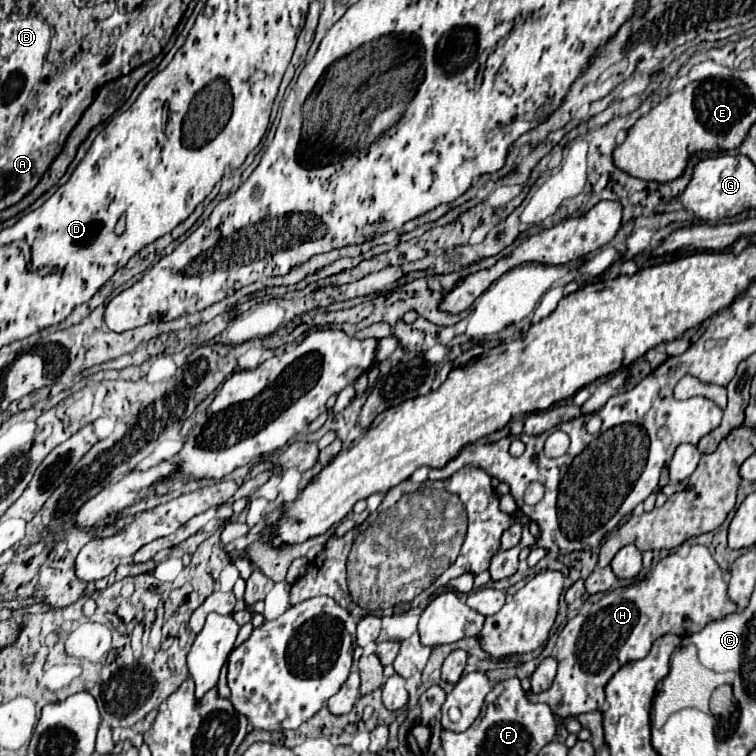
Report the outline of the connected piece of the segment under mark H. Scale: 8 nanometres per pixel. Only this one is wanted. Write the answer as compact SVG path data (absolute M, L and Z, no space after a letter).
M691 546L687 556L671 554L663 558L641 582L607 592L599 602L591 604L589 614L585 616L577 614L565 624L563 632L557 638L557 646L555 646L555 658L559 662L559 670L553 680L553 686L547 692L541 692L539 696L529 692L529 700L547 704L551 712L559 718L569 718L569 716L579 716L585 712L599 710L605 702L605 684L609 682L609 678L623 664L645 658L651 650L651 644L657 638L665 634L691 636L699 632L701 628L705 628L709 622L719 620L735 610L737 610L737 604L731 602L727 596L727 582L723 580L723 574L717 562L713 560L711 552L705 546Z

